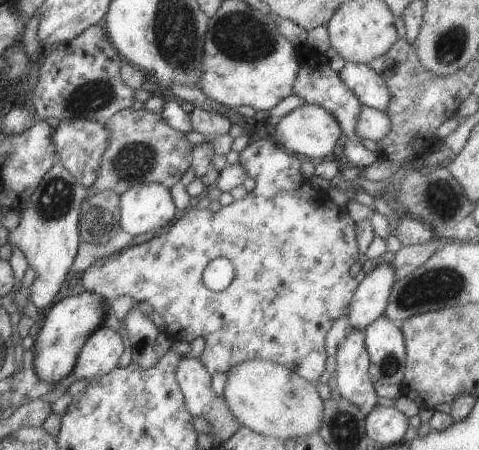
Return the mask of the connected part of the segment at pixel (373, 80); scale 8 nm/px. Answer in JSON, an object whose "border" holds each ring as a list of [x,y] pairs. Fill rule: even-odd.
{"border":[[[345,62],[337,71],[338,78],[354,93],[361,105],[382,111],[389,103],[390,95],[380,75],[367,64]]]}

